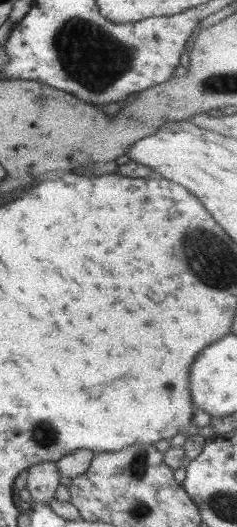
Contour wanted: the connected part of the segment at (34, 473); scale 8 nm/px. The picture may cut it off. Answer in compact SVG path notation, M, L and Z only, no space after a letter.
M42 462L31 465L24 473L32 503L47 503L55 499L60 472L55 463Z

